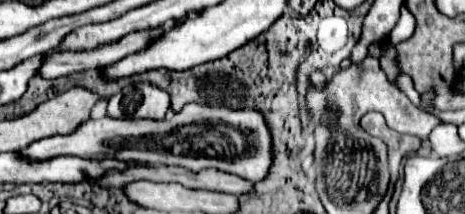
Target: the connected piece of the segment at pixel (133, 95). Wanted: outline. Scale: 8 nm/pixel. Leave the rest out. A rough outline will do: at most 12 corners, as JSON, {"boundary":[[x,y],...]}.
{"boundary":[[130,83],[108,99],[108,117],[164,119],[168,93]]}

